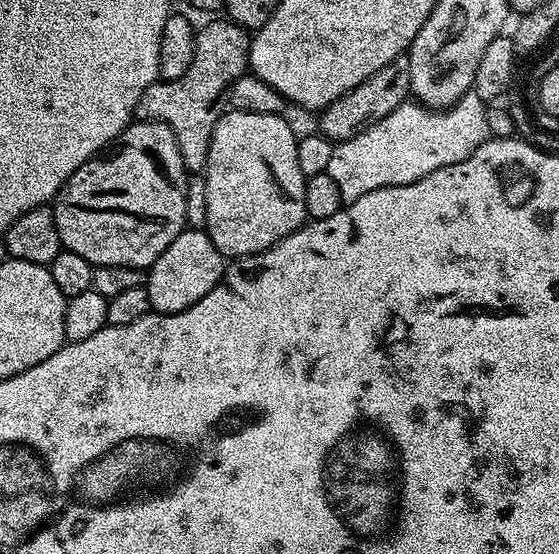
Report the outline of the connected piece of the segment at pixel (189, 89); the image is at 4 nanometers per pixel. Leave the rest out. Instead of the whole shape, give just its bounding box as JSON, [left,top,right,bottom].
[134,18,252,174]

